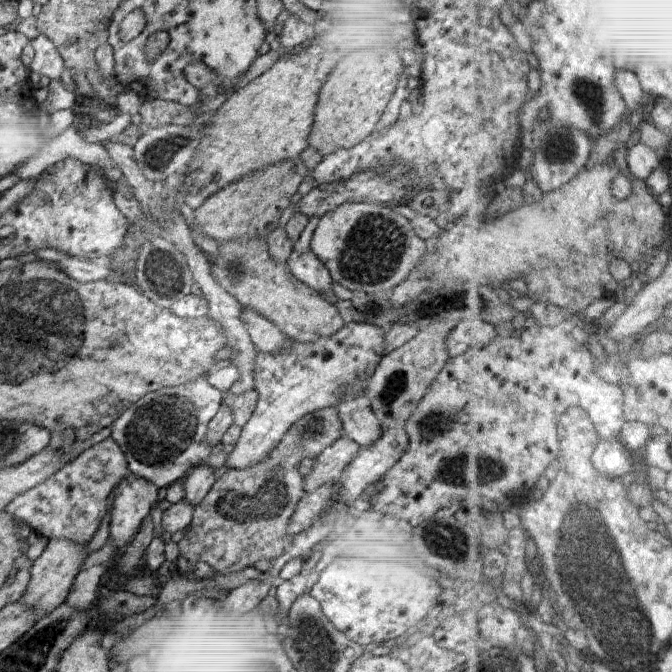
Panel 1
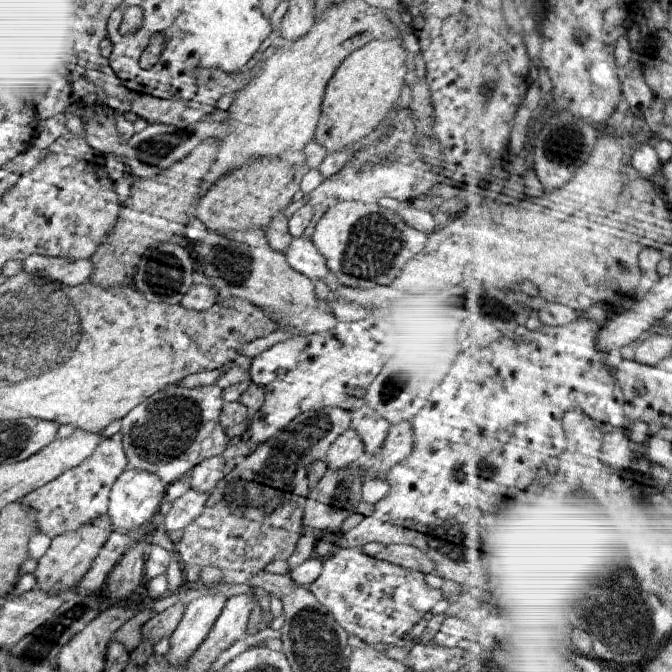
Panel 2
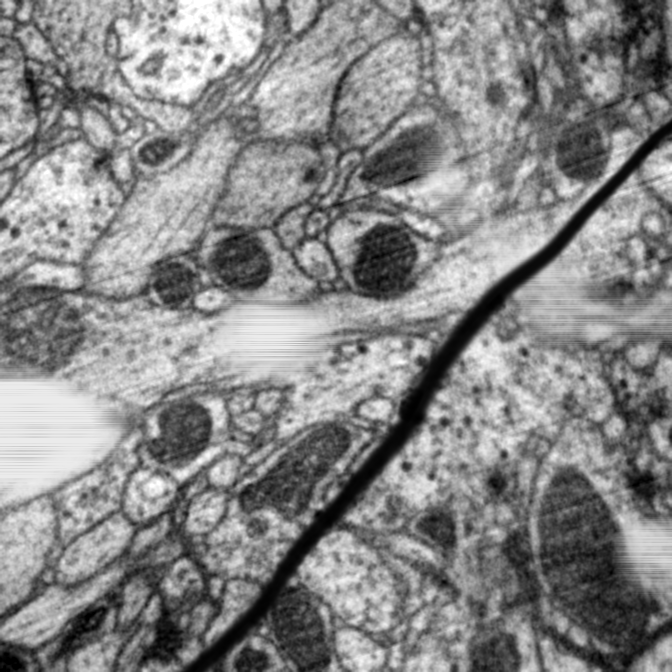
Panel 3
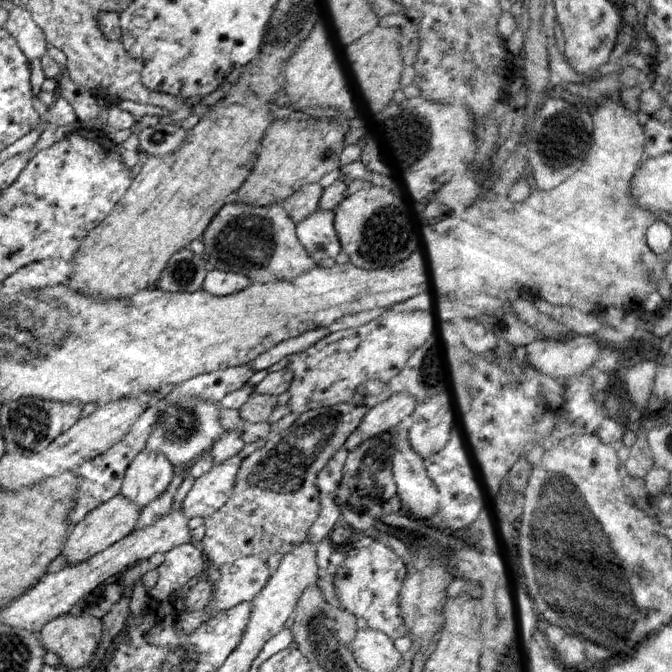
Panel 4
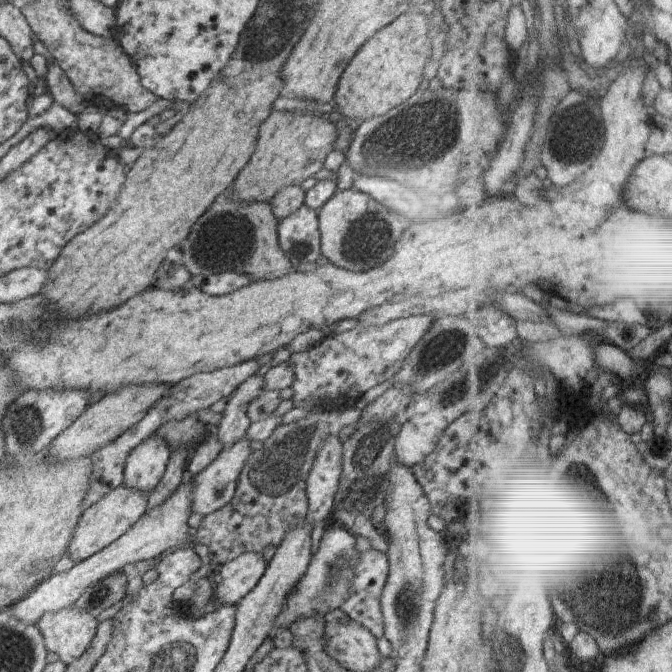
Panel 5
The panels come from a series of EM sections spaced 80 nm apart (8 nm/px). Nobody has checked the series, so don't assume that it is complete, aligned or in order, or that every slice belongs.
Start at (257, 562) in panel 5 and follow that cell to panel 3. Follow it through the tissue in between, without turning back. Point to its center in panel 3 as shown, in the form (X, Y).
(243, 600)

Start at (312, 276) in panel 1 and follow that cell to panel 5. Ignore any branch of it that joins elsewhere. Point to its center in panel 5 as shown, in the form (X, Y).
(298, 236)

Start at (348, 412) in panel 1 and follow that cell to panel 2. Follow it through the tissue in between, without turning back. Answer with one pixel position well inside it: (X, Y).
(373, 428)

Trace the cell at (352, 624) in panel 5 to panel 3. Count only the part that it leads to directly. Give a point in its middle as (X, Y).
(362, 655)

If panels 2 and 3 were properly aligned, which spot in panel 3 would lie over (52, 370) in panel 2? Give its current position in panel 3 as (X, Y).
(58, 375)

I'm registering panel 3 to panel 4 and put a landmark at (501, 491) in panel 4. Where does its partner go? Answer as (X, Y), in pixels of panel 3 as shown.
(508, 474)

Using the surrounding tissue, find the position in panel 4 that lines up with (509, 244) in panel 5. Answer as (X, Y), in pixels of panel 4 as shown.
(497, 248)

